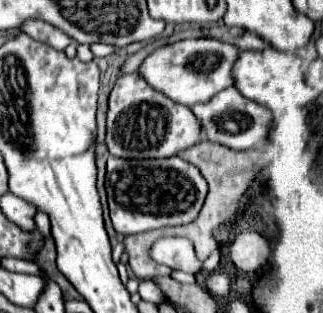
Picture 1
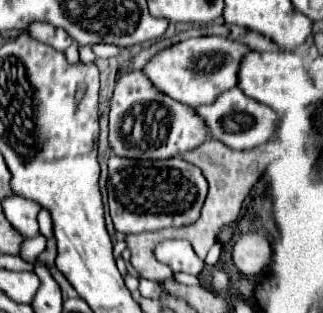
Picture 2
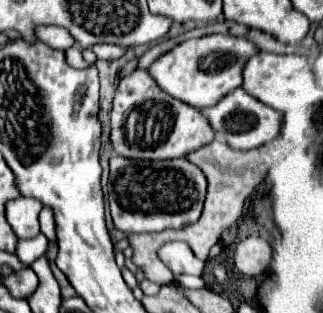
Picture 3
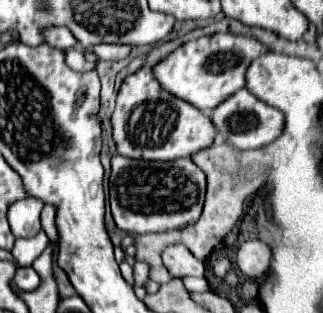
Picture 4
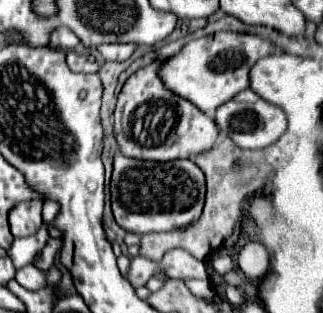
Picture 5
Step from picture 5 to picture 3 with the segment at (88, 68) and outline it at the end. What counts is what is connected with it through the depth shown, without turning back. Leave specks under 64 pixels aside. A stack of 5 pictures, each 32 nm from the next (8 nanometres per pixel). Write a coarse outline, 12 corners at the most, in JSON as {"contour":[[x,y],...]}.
{"contour":[[78,44],[66,50],[66,60],[74,68],[88,66]]}

